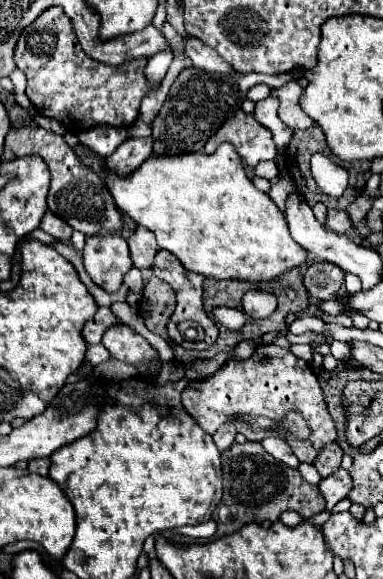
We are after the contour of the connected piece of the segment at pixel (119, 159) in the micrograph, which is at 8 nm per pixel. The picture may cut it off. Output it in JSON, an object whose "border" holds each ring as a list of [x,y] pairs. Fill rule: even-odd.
{"border":[[[135,137],[121,143],[117,151],[105,159],[105,163],[111,171],[123,177],[129,171],[135,171],[151,153],[153,153],[153,137]]]}

